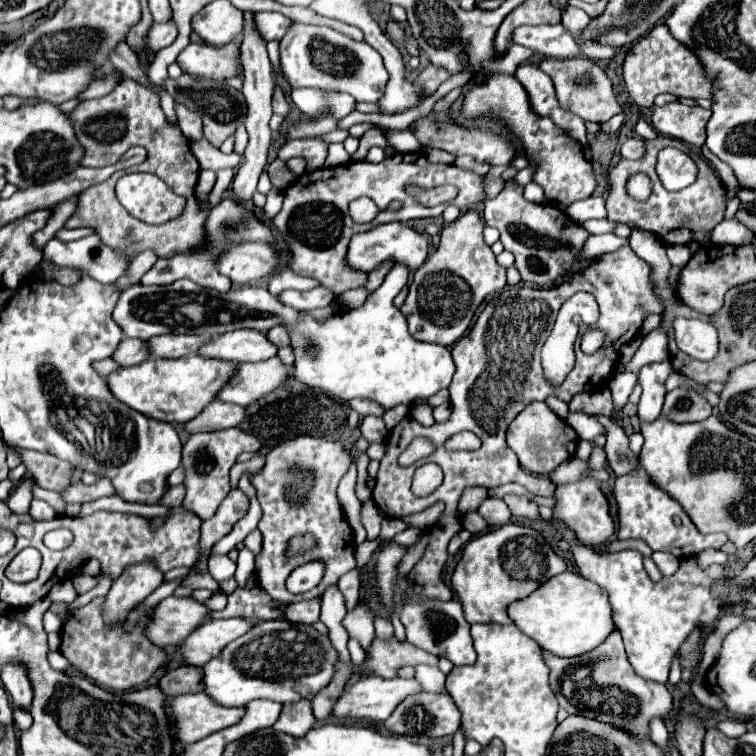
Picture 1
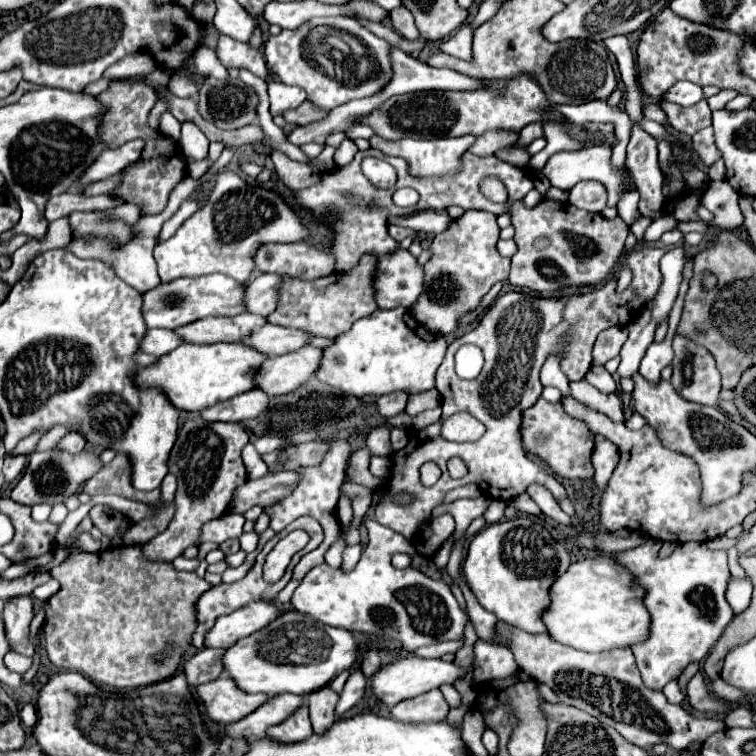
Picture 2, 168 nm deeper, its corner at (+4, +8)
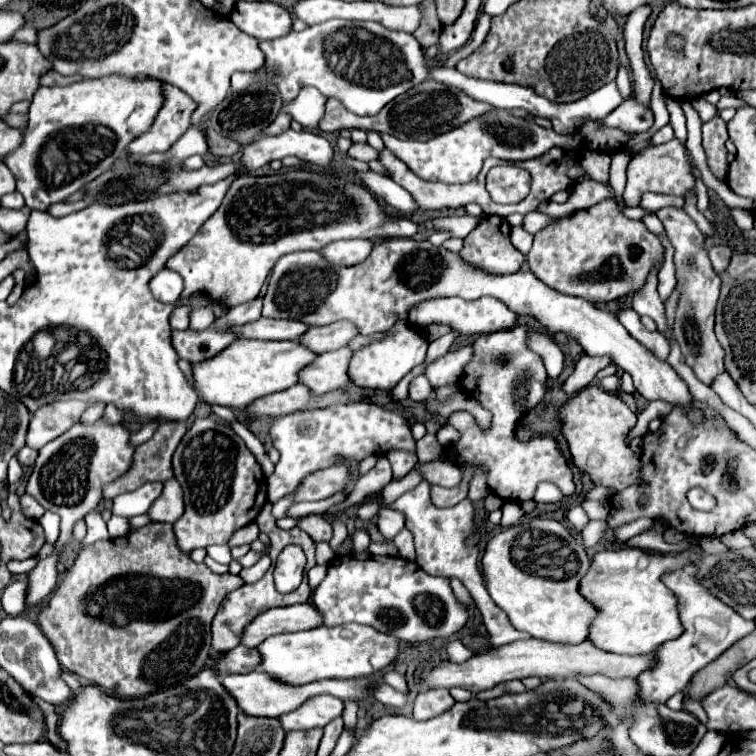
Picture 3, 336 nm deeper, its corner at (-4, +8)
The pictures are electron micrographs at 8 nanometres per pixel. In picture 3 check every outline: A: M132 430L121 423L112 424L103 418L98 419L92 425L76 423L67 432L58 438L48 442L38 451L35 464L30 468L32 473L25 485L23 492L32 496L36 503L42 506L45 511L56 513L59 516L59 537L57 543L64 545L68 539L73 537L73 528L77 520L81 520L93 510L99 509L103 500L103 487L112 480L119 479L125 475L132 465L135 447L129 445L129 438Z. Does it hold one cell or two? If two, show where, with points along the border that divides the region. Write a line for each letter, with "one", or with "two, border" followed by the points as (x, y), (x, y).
A: one

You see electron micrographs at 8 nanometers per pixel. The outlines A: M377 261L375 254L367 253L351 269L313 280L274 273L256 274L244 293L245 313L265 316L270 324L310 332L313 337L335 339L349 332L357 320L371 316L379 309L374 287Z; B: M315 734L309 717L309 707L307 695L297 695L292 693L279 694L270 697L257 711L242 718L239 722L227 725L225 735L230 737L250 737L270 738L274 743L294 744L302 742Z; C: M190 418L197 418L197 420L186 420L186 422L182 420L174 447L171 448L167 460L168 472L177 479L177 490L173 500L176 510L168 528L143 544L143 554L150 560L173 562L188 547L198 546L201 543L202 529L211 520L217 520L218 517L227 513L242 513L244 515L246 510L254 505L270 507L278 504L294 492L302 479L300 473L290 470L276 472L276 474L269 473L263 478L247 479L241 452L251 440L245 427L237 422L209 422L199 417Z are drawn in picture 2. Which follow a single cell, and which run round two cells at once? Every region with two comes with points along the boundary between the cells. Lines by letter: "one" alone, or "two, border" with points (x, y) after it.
A: two, border (281, 275), (278, 283), (276, 303), (267, 317)
B: two, border (307, 706), (302, 706), (283, 722), (270, 726), (265, 731), (265, 736)
C: two, border (247, 481), (233, 493), (233, 498), (228, 508), (229, 512)

